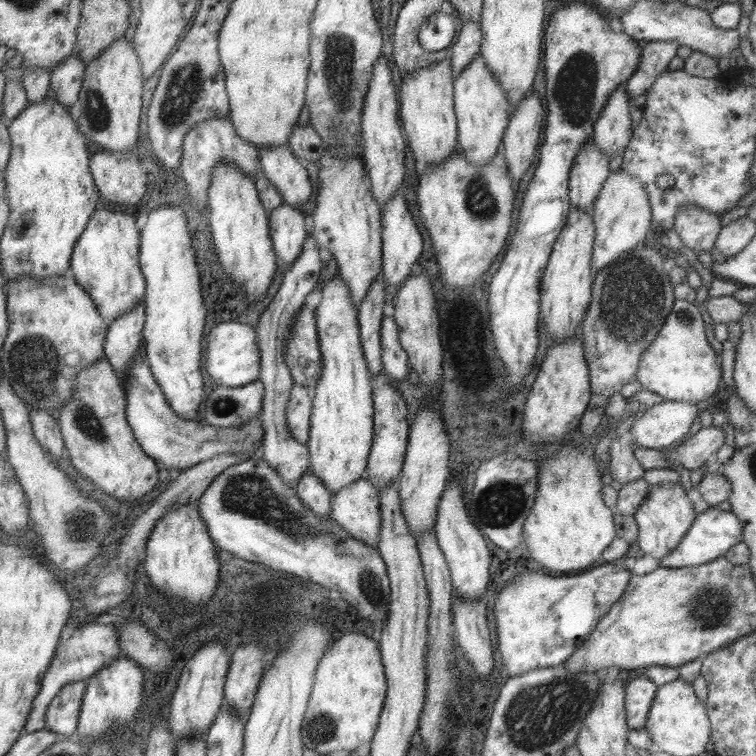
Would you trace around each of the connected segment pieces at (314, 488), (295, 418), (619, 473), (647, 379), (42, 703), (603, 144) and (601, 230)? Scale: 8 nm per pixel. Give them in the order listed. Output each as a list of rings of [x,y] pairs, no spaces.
[[[308,469],[296,484],[297,494],[308,510],[314,511],[318,518],[328,518],[332,511],[333,494],[327,489],[318,475]]]
[[[293,383],[287,406],[287,423],[292,436],[307,443],[310,432],[310,419],[313,409],[312,391],[303,384]]]
[[[627,435],[614,438],[611,441],[609,452],[611,458],[609,471],[614,480],[623,485],[644,476],[645,470],[634,457],[634,448]]]
[[[675,299],[673,310],[664,321],[658,336],[641,354],[635,377],[642,388],[656,392],[662,398],[706,406],[716,396],[721,372],[716,363],[716,351],[708,343],[702,314],[696,303]]]
[[[88,622],[84,625],[79,625],[68,639],[62,641],[58,654],[55,654],[54,660],[52,660],[41,680],[40,690],[32,701],[30,714],[22,734],[45,728],[45,710],[65,684],[86,681],[87,677],[96,674],[104,665],[112,664],[114,658],[120,658],[123,655],[119,645],[118,629],[117,623],[95,624]]]
[[[626,84],[617,86],[610,94],[602,114],[594,125],[593,140],[612,160],[633,137],[632,119],[630,119],[630,98]]]
[[[622,169],[611,172],[603,182],[595,198],[591,214],[596,229],[592,257],[594,274],[603,266],[615,261],[615,258],[621,254],[642,244],[652,226],[652,207],[646,189],[636,176],[626,174]]]

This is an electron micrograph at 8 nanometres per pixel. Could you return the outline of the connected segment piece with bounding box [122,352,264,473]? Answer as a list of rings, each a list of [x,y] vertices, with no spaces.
[[[140,353],[127,366],[123,376],[123,387],[126,391],[126,422],[133,430],[135,439],[144,452],[154,460],[162,462],[170,472],[186,470],[199,462],[208,460],[222,453],[244,453],[252,458],[260,453],[264,429],[262,421],[257,416],[240,428],[220,428],[204,423],[202,420],[186,420],[178,416],[166,400],[165,394],[156,382],[151,366],[144,362]]]

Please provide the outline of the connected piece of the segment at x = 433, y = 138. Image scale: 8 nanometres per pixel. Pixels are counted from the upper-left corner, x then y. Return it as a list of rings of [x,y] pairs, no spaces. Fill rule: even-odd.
[[[445,58],[434,66],[414,70],[402,79],[399,118],[404,124],[405,136],[420,169],[425,166],[438,166],[459,148],[457,116],[454,109],[455,76],[451,59]]]

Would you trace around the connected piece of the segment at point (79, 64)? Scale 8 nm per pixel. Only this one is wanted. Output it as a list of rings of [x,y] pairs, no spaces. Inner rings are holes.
[[[77,52],[68,56],[64,62],[58,62],[51,72],[50,96],[56,98],[66,108],[72,108],[82,90],[85,66]]]

